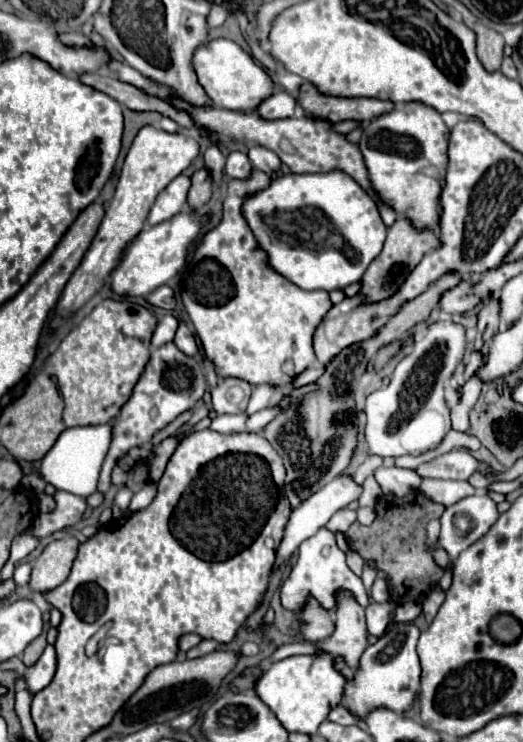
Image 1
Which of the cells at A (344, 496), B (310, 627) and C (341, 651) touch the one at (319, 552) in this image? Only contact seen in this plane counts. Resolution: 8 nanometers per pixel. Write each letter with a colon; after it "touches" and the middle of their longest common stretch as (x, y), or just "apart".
A: touches (307, 538)
B: touches (319, 605)
C: touches (353, 599)

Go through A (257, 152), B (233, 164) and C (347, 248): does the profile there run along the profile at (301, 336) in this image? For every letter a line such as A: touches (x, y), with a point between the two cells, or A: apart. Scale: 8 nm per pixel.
A: touches (263, 171)
B: touches (242, 179)
C: touches (265, 250)

